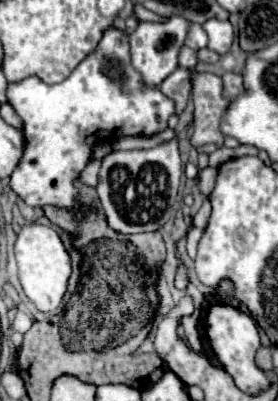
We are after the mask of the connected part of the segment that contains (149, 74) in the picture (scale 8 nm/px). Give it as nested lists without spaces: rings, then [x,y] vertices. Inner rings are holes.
[[[170,16],[166,24],[154,24],[154,22],[138,24],[136,32],[130,36],[132,66],[140,72],[142,82],[148,88],[156,88],[158,84],[162,84],[164,78],[168,78],[178,68],[178,52],[184,46],[188,26],[190,22],[184,20],[182,16]]]

